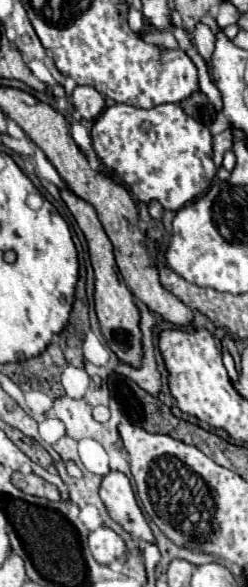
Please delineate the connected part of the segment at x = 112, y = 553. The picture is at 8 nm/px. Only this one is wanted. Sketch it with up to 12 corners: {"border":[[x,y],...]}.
{"border":[[109,527],[91,531],[87,547],[109,565],[125,555],[123,539]]}

